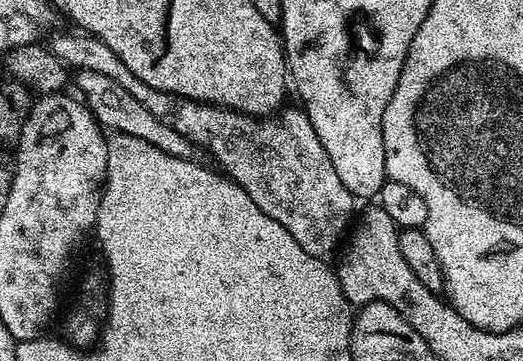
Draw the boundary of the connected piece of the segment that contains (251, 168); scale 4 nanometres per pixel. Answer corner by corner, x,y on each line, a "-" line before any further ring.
85,32
73,33
62,34
52,43
54,54
63,64
75,71
91,70
110,76
112,80
116,80
117,84
126,88
132,96
140,100
153,116
162,120
164,124
168,124
169,128
174,128
180,136
186,137
195,147
206,146
207,152
219,162
217,165
221,167
226,177
233,178
237,186
244,188
244,192
248,192
248,196
254,201
256,208
260,208
260,212
272,216
272,220
276,220
276,224
284,227
308,256
325,259
330,256
328,254
337,246
338,242
340,241
340,244
343,241
355,217
356,199
354,194
348,192
348,188
341,183
340,176
337,175
336,168
332,165
332,160
328,159
328,154
324,151
324,146
320,142
315,128
312,127
312,122
308,120
306,112
301,107
288,108
286,106
279,109
276,116
258,117
237,110
229,110
224,106
211,106
208,102
194,102
190,98
180,100
177,94
160,92
160,88
152,88
148,84
144,84
144,80
140,80
140,76
134,76
128,68
128,64
124,64
124,60
120,60
116,56
116,52
112,52
112,48
108,48
108,44
104,44
98,38

